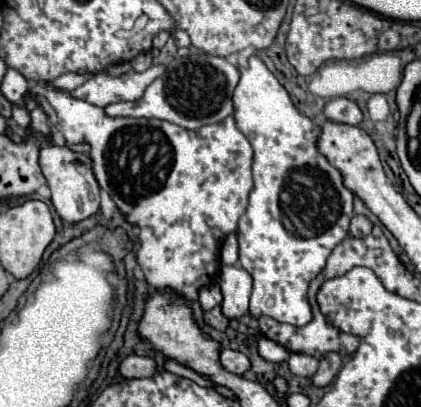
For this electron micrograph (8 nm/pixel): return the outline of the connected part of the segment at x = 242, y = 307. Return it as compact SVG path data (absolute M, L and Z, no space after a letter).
M223 265L219 271L219 287L223 293L221 309L227 319L239 319L247 313L251 295L251 275L237 265Z

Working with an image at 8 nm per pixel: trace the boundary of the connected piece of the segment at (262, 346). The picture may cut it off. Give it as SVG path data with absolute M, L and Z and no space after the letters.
M263 335L257 337L257 351L259 351L259 357L263 357L269 363L283 363L291 355L283 345L279 345L279 343L263 337Z

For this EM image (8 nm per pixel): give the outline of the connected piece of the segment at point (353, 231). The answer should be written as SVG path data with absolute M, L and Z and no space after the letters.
M355 215L353 219L351 219L351 229L349 229L349 235L351 237L355 237L355 239L363 239L363 237L367 237L367 233L371 233L371 221L367 219L367 217L363 217L363 215Z

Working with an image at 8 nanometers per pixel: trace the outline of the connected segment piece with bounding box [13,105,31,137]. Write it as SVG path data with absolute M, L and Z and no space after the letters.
M13 105L13 119L17 121L19 127L23 127L27 131L27 135L31 137L31 129L29 129L29 113L27 109L19 109L17 105Z

